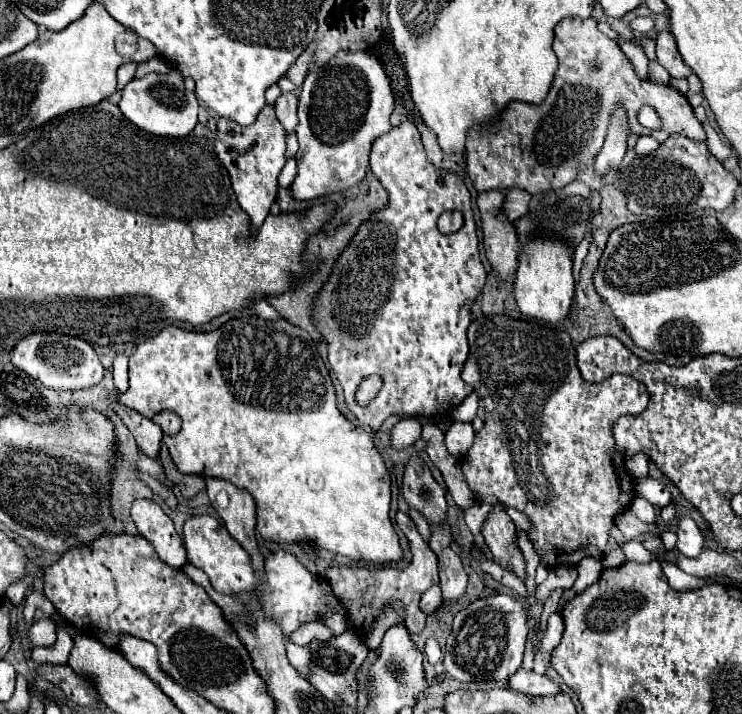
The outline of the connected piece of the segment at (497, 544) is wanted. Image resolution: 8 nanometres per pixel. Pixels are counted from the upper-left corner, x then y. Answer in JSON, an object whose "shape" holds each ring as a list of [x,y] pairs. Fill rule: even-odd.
{"shape":[[[494,505],[482,525],[482,537],[494,561],[502,567],[514,571],[520,579],[526,579],[524,573],[524,557],[516,545],[516,525],[508,517],[502,505]]]}

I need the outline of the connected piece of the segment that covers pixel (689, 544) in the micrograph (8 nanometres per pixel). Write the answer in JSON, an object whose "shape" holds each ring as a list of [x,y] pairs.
{"shape":[[[682,517],[678,521],[678,529],[676,529],[676,549],[688,557],[698,557],[702,547],[704,547],[704,537],[698,529],[698,525],[690,519],[690,517]]]}

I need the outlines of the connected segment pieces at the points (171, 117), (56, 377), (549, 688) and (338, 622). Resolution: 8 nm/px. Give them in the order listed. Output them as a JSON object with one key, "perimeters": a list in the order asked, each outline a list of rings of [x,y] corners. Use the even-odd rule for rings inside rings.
{"perimeters":[[[[172,69],[164,75],[148,73],[140,79],[132,79],[122,89],[122,99],[118,103],[126,119],[130,119],[140,129],[160,135],[160,137],[184,137],[192,133],[198,115],[198,101],[194,91],[186,91],[184,77],[178,69]]],[[[34,333],[30,337],[24,337],[18,343],[16,351],[12,351],[10,359],[18,369],[28,373],[32,379],[58,391],[88,389],[104,377],[104,367],[94,347],[80,337],[70,337],[60,333]]],[[[520,667],[508,681],[508,685],[516,691],[526,691],[528,695],[556,695],[560,691],[560,685],[552,681],[546,675],[538,675],[534,671],[528,671]]],[[[330,613],[324,623],[334,631],[334,635],[340,635],[340,633],[346,631],[344,621],[346,621],[346,615],[344,615],[344,613]]]]}

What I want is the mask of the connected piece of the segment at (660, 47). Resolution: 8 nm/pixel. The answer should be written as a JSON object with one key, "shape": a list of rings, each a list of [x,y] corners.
{"shape":[[[670,31],[658,33],[656,59],[672,77],[688,79],[688,75],[692,73],[692,69],[682,61],[682,57],[678,53],[678,47],[676,47],[676,41],[674,41],[674,35]]]}

